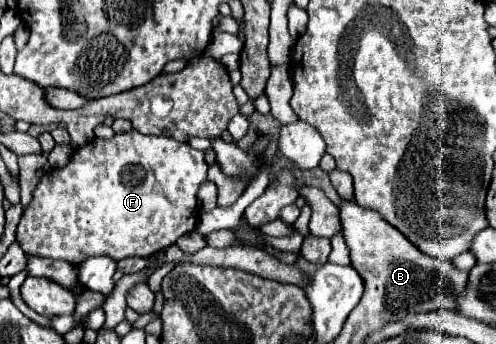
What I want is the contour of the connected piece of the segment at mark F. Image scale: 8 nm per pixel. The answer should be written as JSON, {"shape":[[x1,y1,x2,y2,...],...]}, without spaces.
{"shape":[[130,130,116,134,112,140,94,138,82,150,76,150,72,160,58,170,48,170,36,190,30,206,24,210,16,236,26,254,60,258,72,264,84,256,110,256,122,260,128,256,150,256,160,252,188,232,198,222,198,188,206,180,208,164,204,152,194,150,190,144,166,138,140,134]]}

